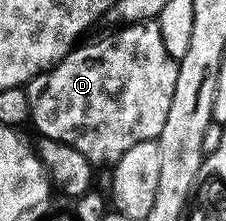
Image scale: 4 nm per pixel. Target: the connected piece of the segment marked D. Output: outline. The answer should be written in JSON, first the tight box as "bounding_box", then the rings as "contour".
{"bounding_box":[26,19,180,167],"contour":[[[155,19],[124,25],[121,30],[121,33],[112,33],[89,45],[77,44],[48,72],[33,77],[26,89],[31,105],[30,121],[36,124],[37,134],[66,143],[74,147],[74,151],[82,151],[82,155],[86,155],[86,159],[96,167],[115,166],[116,161],[122,159],[130,147],[134,147],[134,143],[159,138],[162,127],[166,127],[166,115],[170,115],[174,83],[178,83],[180,67],[177,58],[166,51],[166,43],[162,43],[162,31],[158,31]]]}

